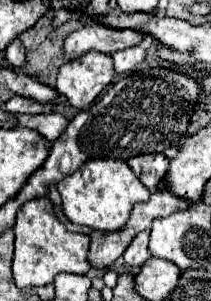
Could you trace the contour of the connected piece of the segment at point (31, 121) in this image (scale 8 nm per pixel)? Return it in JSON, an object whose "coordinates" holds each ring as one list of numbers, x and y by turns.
{"coordinates":[[36,114,36,116,16,116,20,126,32,128,38,134,42,134,42,138,46,138,48,142,58,140,58,136,66,130,68,120,62,114]]}

